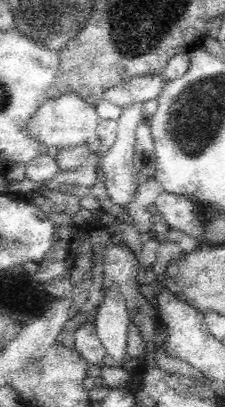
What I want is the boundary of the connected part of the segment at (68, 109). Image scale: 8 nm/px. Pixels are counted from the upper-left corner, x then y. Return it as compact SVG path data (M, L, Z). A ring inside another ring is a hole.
M76 93L62 95L58 99L47 99L34 117L29 119L30 135L41 141L47 149L64 149L70 145L85 145L88 135L94 137L98 127L98 115L96 115L96 105L91 105L84 97L79 97Z

